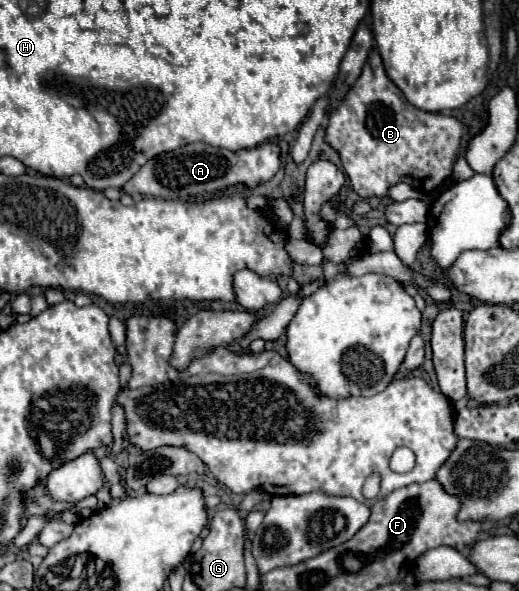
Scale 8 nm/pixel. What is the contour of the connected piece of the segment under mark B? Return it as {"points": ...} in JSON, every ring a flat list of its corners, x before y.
{"points":[[372,49,362,69,362,75,352,85,342,105,330,113,326,141,340,153,344,173,348,175,354,191,360,197,368,199,372,195,386,197,388,187,400,181,412,185,422,193,434,191,444,179,452,175,452,163,456,159,460,137,464,131,466,131,464,125,458,123,454,117,448,115,444,117,442,113,428,113,428,111,420,111,418,107,412,107,404,99,402,91,392,83,392,79,388,79,378,49]]}

